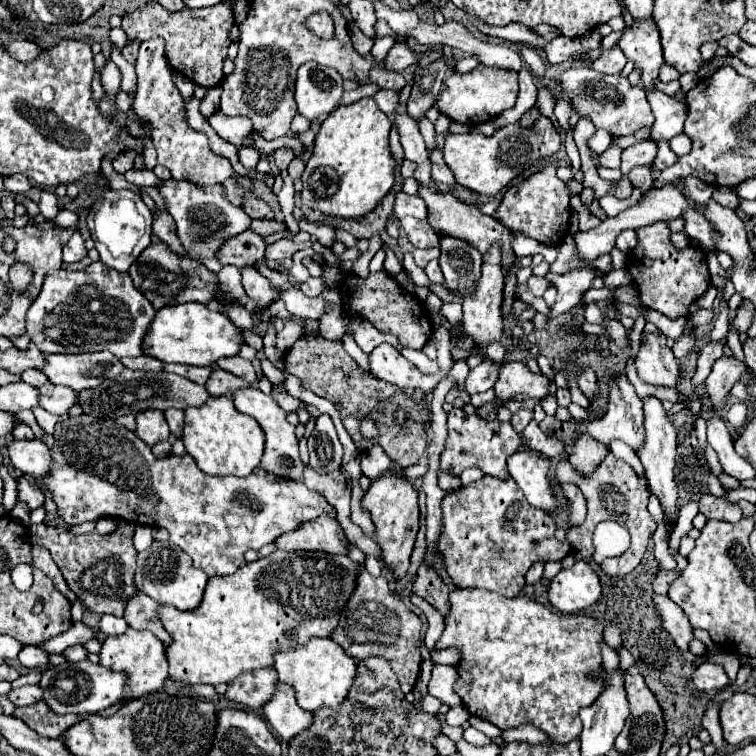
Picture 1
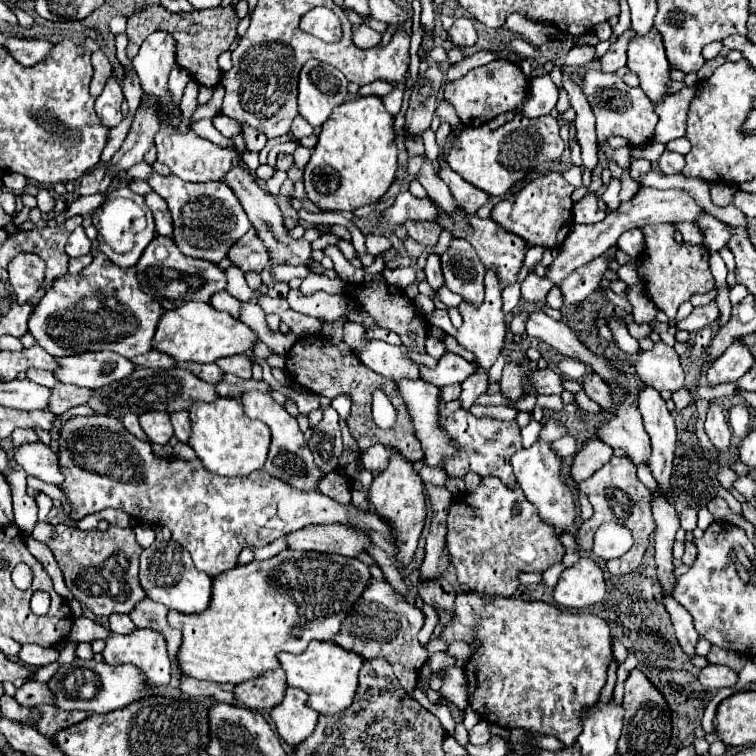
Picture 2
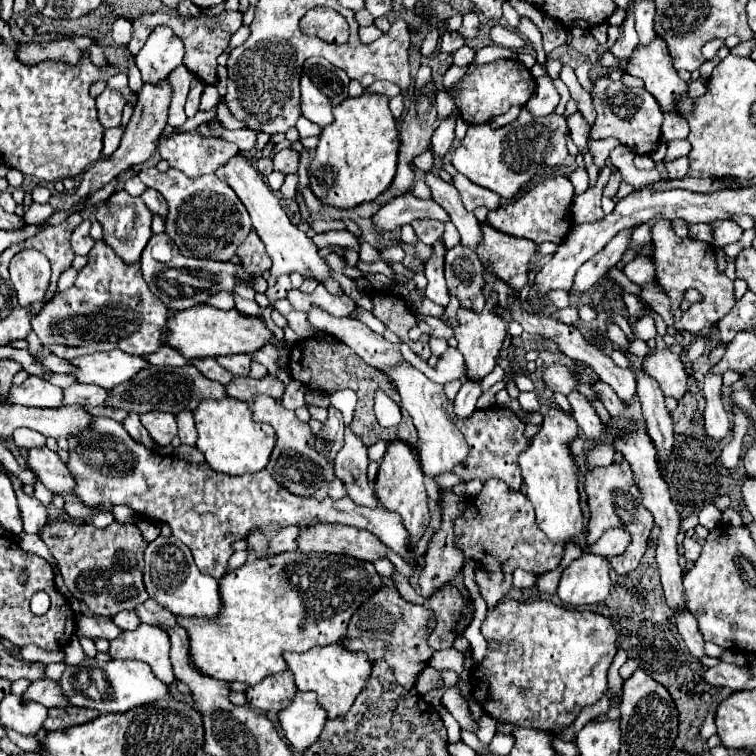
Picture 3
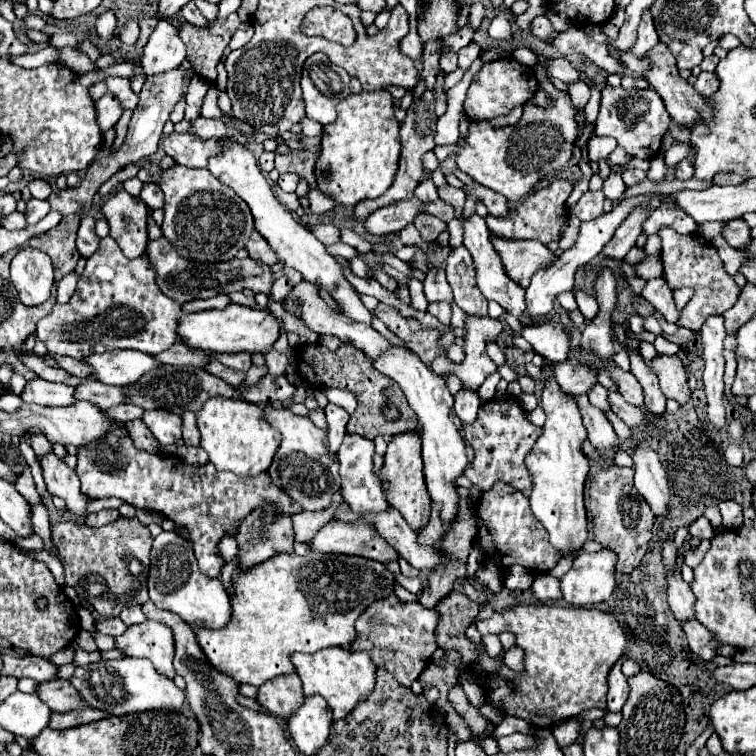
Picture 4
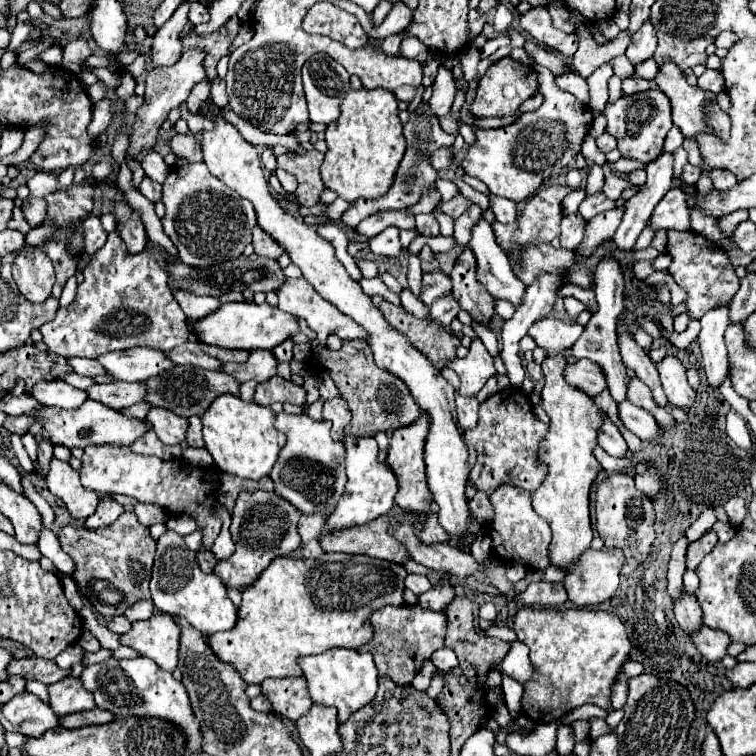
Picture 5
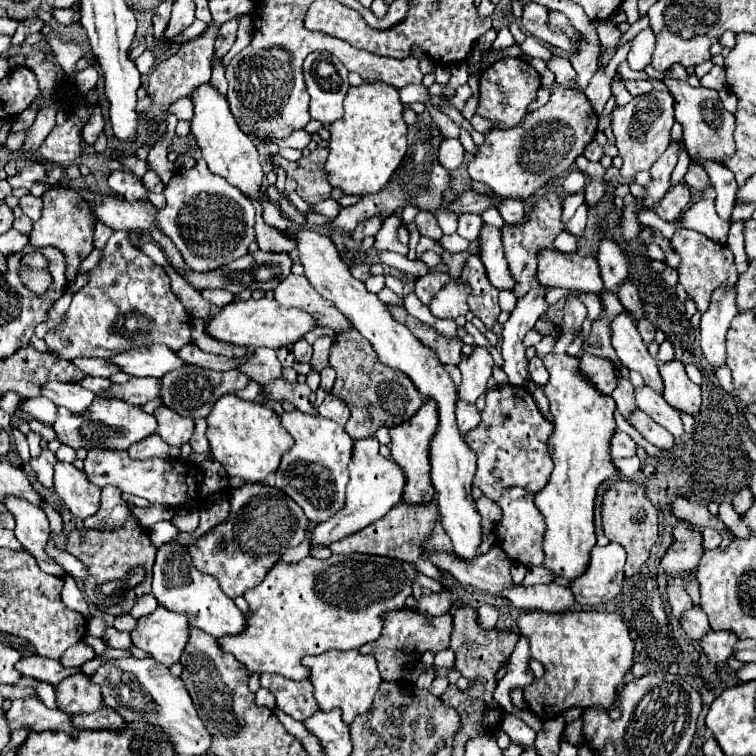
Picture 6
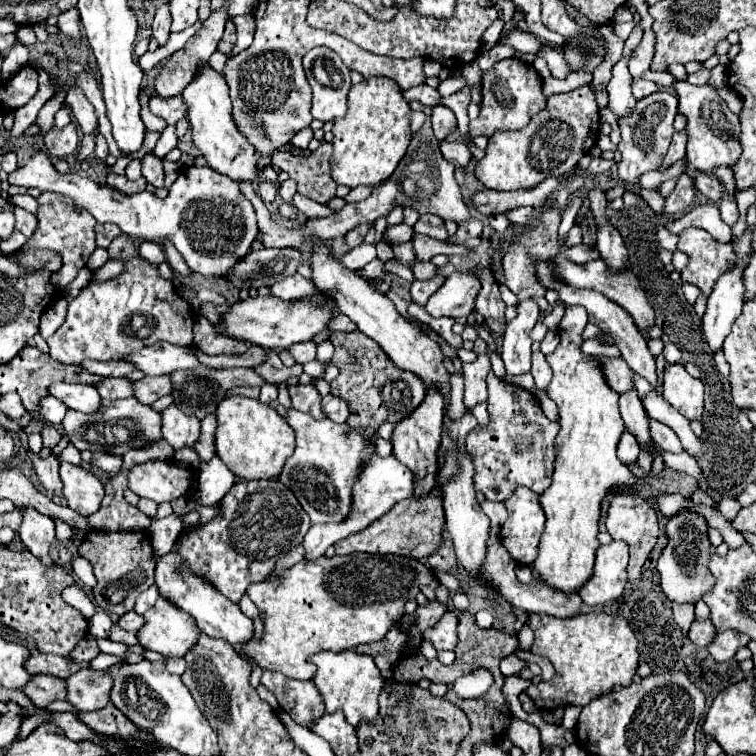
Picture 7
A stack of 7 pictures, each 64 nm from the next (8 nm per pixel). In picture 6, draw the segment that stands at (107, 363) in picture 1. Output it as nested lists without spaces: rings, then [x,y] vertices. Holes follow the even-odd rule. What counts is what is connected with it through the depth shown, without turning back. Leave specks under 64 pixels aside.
[[[162,344],[146,346],[142,350],[126,350],[124,354],[114,354],[114,358],[108,362],[134,378],[162,378],[170,370],[184,366],[184,362],[168,346]]]

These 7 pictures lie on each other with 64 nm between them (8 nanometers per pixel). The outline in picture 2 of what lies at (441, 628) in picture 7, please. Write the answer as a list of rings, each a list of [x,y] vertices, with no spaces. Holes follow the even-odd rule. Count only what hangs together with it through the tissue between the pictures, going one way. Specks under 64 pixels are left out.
[[[386,580],[370,582],[362,592],[362,598],[354,602],[354,610],[342,622],[342,630],[334,636],[334,642],[348,652],[362,656],[364,660],[382,656],[394,668],[400,686],[410,694],[418,684],[418,674],[422,664],[428,660],[428,650],[416,640],[420,628],[424,626],[424,614],[410,602],[406,602]]]

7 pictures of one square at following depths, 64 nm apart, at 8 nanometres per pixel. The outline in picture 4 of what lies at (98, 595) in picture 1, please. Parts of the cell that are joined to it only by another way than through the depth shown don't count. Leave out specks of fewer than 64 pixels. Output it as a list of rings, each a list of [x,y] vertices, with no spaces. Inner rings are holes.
[[[118,518],[102,528],[90,528],[86,524],[76,522],[60,522],[52,526],[52,544],[56,548],[56,556],[60,558],[64,566],[64,578],[66,586],[72,586],[76,594],[86,600],[102,618],[114,618],[122,612],[126,606],[144,604],[148,600],[148,566],[150,566],[150,548],[152,548],[152,536],[146,526],[142,526],[136,518]]]

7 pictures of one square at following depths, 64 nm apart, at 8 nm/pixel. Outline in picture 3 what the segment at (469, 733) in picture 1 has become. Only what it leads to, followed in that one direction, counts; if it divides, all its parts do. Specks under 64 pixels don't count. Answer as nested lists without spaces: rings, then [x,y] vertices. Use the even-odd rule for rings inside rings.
[[[482,714],[480,722],[478,722],[478,728],[476,728],[476,738],[478,738],[480,742],[488,744],[488,742],[492,740],[492,736],[494,736],[494,728],[496,728],[496,722],[490,720],[488,714]]]

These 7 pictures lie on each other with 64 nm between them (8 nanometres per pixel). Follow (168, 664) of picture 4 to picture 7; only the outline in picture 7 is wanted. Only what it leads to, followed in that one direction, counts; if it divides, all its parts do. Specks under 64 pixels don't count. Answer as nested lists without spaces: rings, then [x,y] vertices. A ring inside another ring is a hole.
[[[162,596],[144,614],[144,626],[136,632],[138,644],[160,652],[164,658],[182,658],[198,640],[200,630],[194,618]]]

